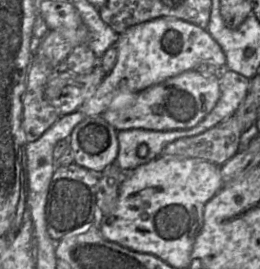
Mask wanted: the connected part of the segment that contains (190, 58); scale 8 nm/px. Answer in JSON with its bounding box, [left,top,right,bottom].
[77,17,226,116]

